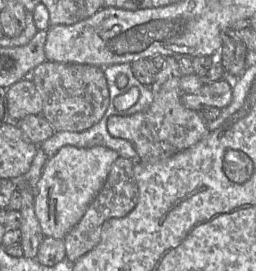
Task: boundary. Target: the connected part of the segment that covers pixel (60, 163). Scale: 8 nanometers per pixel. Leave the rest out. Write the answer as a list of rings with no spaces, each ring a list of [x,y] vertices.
[[[70,145],[63,146],[53,156],[48,156],[41,177],[37,182],[34,204],[36,217],[45,236],[56,239],[65,238],[83,217],[89,204],[103,187],[110,169],[118,157],[119,154],[116,151],[104,146],[79,148]]]

